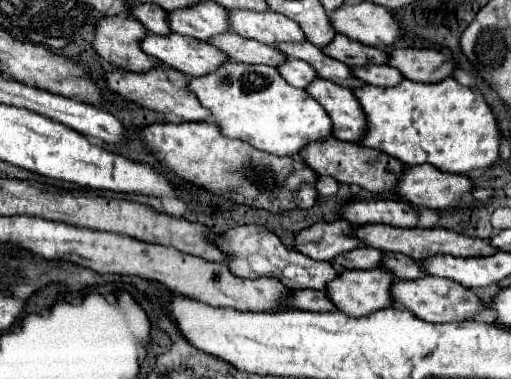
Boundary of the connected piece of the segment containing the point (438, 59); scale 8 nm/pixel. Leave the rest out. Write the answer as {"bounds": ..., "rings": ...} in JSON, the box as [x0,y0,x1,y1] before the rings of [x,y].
{"bounds":[388,48,454,82],"rings":[[[434,48],[392,50],[388,64],[412,82],[442,82],[454,70],[454,60]]]}

